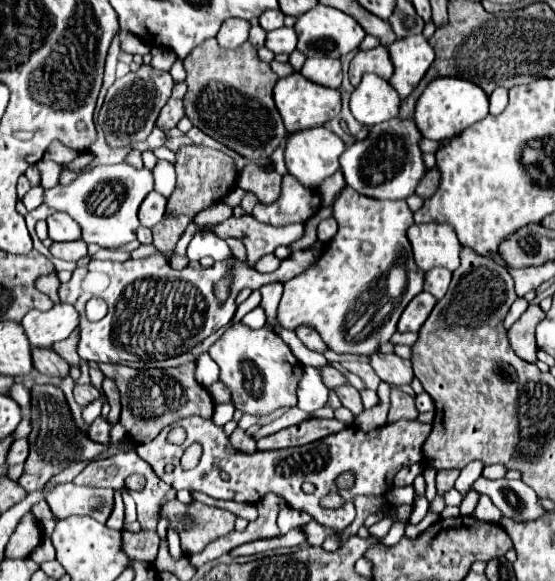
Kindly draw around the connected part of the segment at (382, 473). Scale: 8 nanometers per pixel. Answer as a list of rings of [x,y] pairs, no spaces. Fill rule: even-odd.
[[[189,416],[189,418],[177,420],[175,424],[165,426],[153,442],[137,446],[137,454],[145,462],[149,462],[149,466],[155,470],[155,474],[163,482],[173,486],[175,490],[185,488],[185,490],[203,492],[213,498],[237,500],[237,502],[247,502],[247,504],[255,504],[267,492],[275,492],[291,508],[311,514],[313,520],[321,522],[323,526],[343,530],[355,518],[355,506],[353,506],[355,496],[359,496],[359,494],[361,496],[383,496],[383,494],[387,494],[387,490],[391,490],[393,478],[401,468],[411,466],[415,462],[423,462],[423,444],[425,444],[425,438],[429,436],[429,432],[431,432],[431,424],[421,424],[417,420],[403,418],[397,422],[385,424],[381,428],[375,428],[371,432],[363,432],[355,426],[347,426],[345,430],[341,430],[333,436],[325,436],[325,438],[305,444],[305,446],[271,450],[271,452],[257,450],[253,454],[243,454],[243,452],[237,452],[235,448],[231,448],[231,444],[227,444],[227,440],[225,440],[227,436],[225,436],[223,428],[215,426],[213,420],[205,420],[201,416]],[[173,426],[183,426],[183,430],[187,432],[187,438],[183,444],[167,442],[167,432]],[[193,442],[199,442],[203,446],[201,462],[193,470],[183,470],[179,460]],[[167,464],[173,466],[171,474],[165,472]],[[219,468],[227,472],[229,480],[221,478]],[[345,470],[353,470],[357,474],[355,486],[351,490],[339,490],[333,484],[335,478]],[[303,482],[313,482],[317,486],[317,490],[313,494],[305,494],[301,490]],[[331,492],[337,492],[343,498],[343,506],[339,506],[339,508],[321,506],[321,498],[325,498]]]

